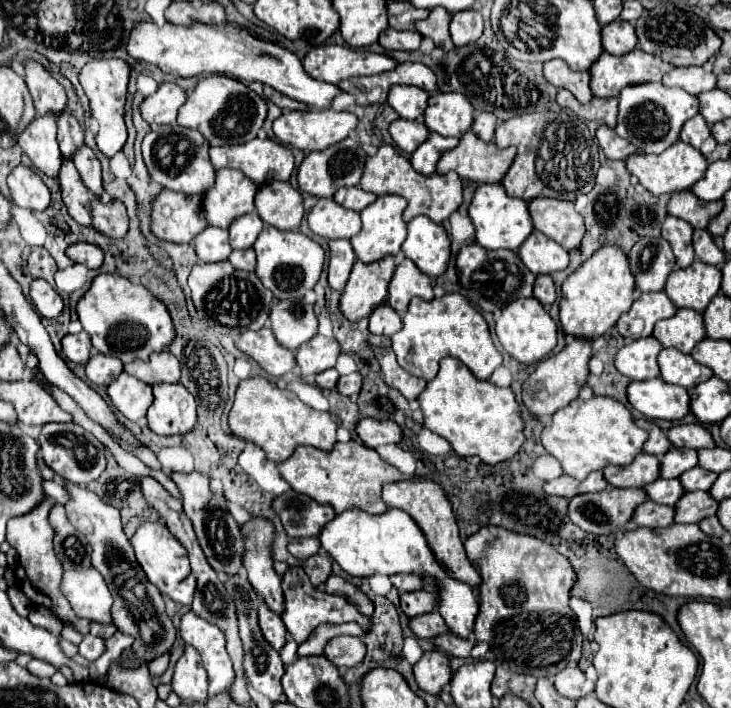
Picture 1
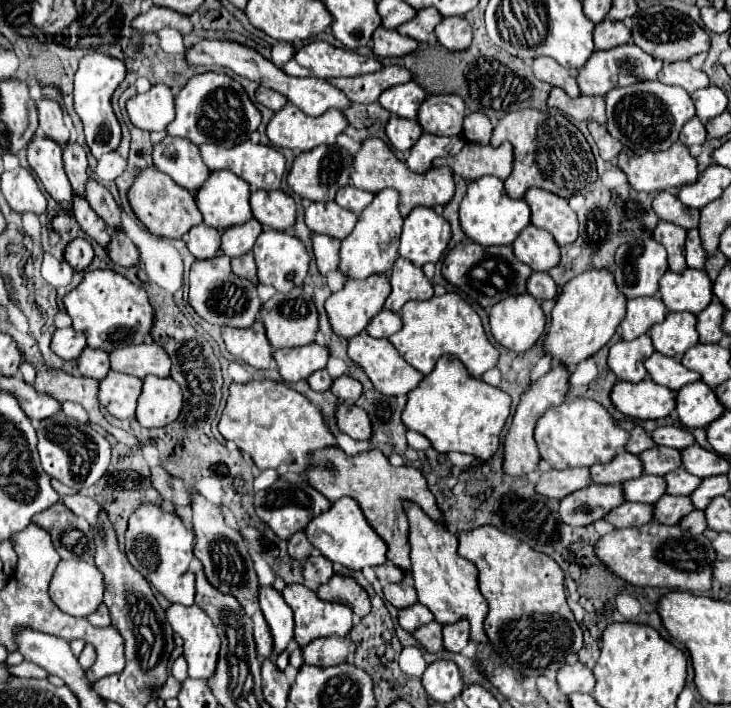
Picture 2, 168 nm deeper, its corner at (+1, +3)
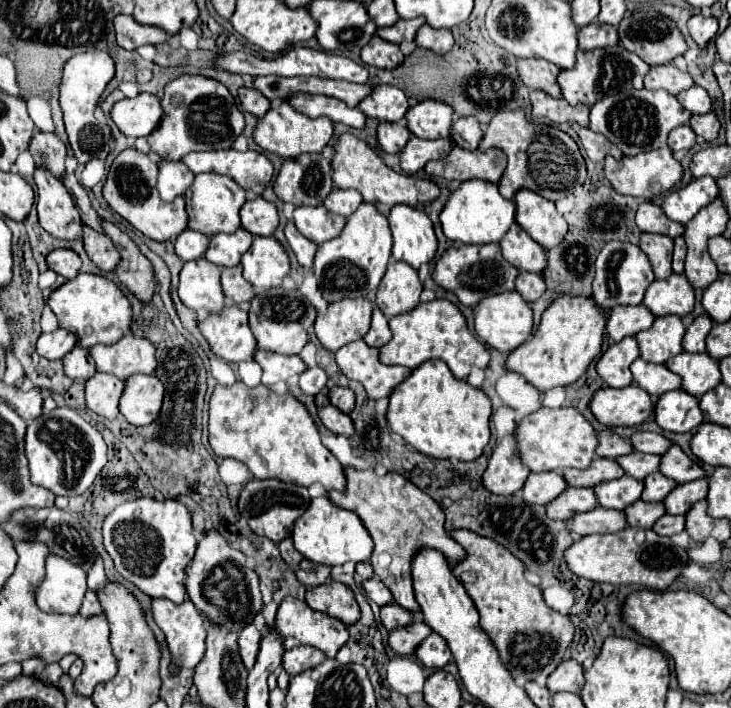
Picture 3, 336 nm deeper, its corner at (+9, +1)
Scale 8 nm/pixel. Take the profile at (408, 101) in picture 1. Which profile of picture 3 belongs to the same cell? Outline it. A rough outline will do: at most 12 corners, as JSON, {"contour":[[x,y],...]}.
{"contour":[[377,85],[359,103],[367,117],[401,121],[409,103],[401,89]]}

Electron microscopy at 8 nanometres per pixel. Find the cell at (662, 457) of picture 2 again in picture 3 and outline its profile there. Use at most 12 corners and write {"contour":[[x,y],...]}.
{"contour":[[633,451],[617,457],[623,471],[639,481],[659,471],[661,457]]}

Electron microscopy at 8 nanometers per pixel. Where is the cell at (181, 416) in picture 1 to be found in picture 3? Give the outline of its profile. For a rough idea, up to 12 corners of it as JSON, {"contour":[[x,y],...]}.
{"contour":[[155,375],[125,381],[119,409],[131,425],[159,417],[165,387]]}

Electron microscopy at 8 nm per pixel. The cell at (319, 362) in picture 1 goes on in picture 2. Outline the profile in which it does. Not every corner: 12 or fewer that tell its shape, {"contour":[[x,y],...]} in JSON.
{"contour":[[317,343],[273,351],[287,383],[323,369],[327,347]]}

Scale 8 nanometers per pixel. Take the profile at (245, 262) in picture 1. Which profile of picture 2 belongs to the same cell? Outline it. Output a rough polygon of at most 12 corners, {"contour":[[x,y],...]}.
{"contour":[[253,253],[231,261],[231,271],[251,283],[257,281]]}

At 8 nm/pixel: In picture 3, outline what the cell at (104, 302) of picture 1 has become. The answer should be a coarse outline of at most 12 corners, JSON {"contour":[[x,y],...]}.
{"contour":[[79,273],[49,297],[77,345],[113,345],[131,331],[127,295]]}

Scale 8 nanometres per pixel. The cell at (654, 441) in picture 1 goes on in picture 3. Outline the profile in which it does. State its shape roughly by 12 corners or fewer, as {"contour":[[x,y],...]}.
{"contour":[[611,429],[599,433],[597,455],[615,459],[633,445]]}

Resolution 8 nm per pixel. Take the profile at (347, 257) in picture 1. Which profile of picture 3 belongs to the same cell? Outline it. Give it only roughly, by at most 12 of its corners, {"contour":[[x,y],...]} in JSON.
{"contour":[[287,223],[285,235],[297,261],[311,269],[317,245]]}

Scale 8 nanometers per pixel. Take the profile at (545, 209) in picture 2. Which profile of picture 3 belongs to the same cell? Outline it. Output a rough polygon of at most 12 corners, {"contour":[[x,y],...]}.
{"contour":[[521,189],[515,221],[545,249],[567,235],[555,203]]}

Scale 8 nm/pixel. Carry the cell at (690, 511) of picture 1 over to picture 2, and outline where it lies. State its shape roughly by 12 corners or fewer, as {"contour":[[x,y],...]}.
{"contour":[[663,495],[653,505],[653,519],[677,525],[693,511],[689,497]]}

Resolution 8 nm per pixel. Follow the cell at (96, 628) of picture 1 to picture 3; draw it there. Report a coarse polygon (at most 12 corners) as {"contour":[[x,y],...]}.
{"contour":[[87,591],[81,611],[83,617],[101,615],[103,609],[95,591]]}

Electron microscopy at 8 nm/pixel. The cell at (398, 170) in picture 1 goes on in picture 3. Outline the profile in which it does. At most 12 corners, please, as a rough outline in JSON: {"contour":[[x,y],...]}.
{"contour":[[337,139],[335,187],[387,215],[439,197],[433,181],[395,173],[365,141]]}

